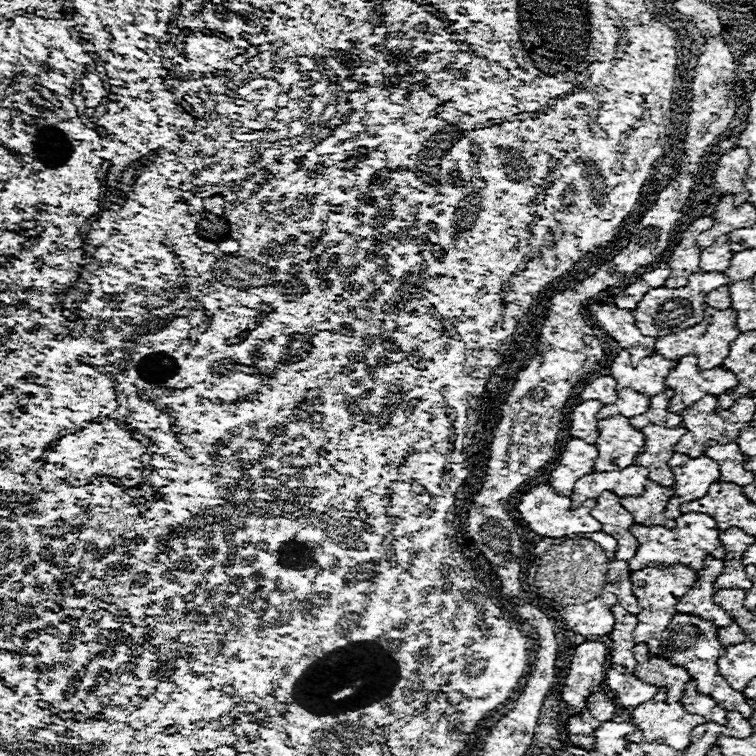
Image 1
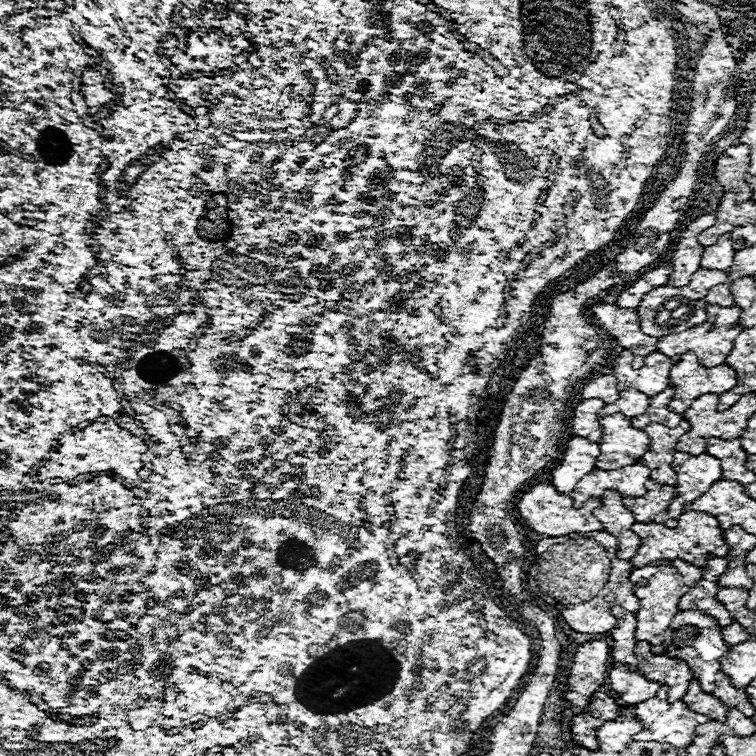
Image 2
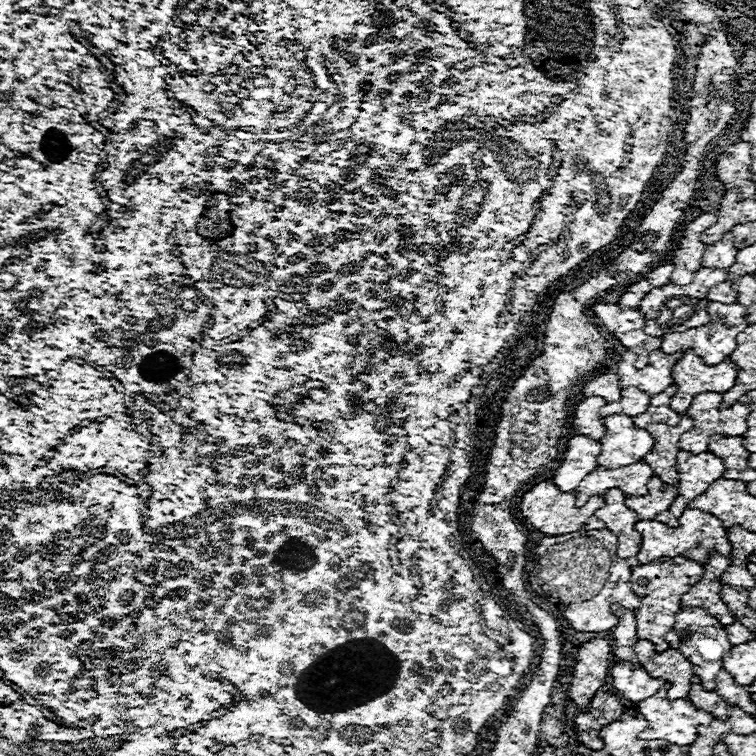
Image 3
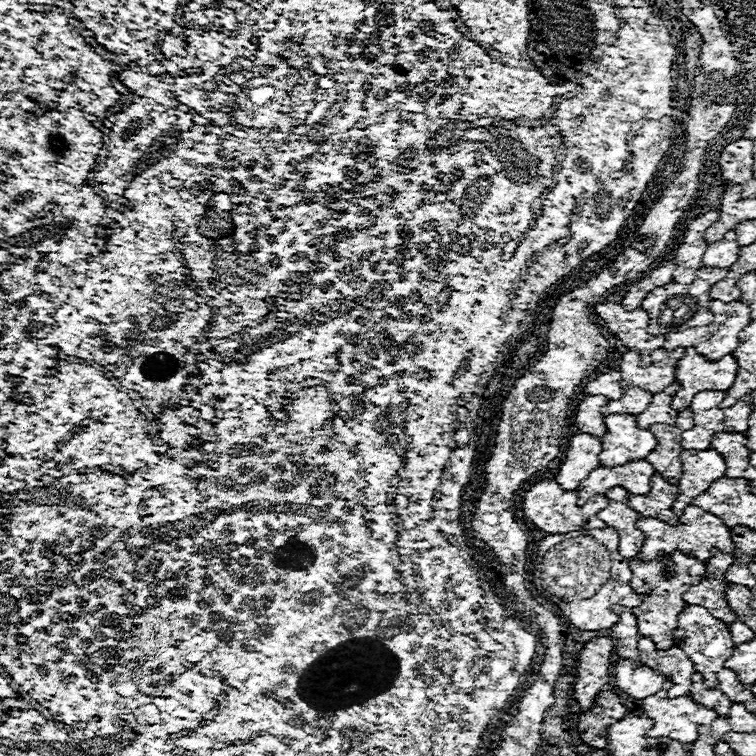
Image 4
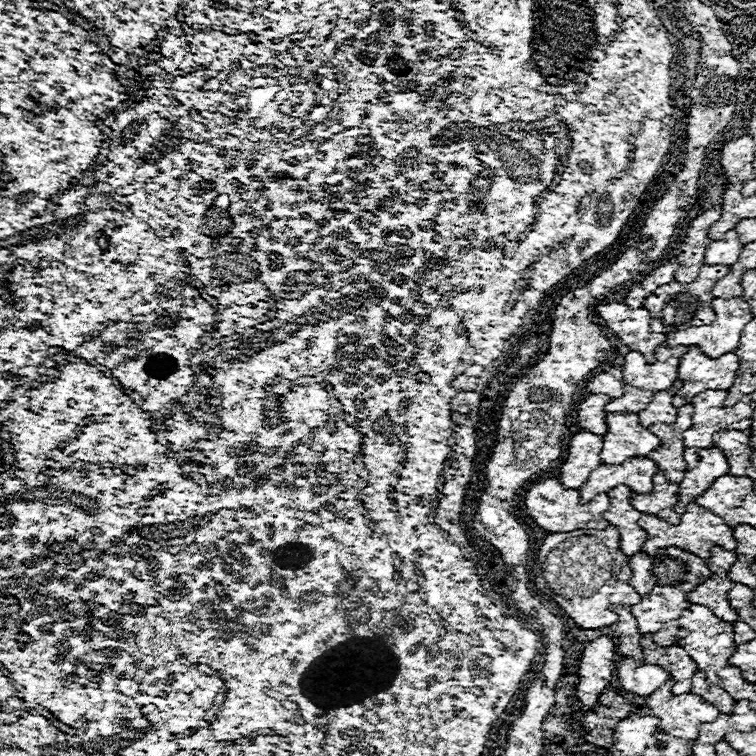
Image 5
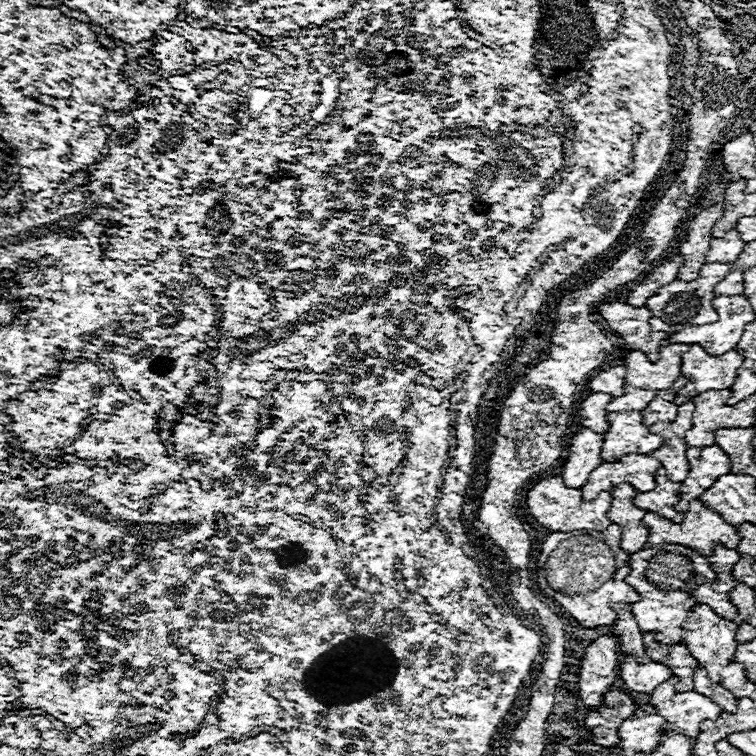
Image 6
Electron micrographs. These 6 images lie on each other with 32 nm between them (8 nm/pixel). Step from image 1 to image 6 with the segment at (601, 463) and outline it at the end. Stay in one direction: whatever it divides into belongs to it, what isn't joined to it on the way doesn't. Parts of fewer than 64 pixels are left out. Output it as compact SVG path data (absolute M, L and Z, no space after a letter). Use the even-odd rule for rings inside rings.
M608 412L610 430L604 434L602 460L618 462L626 454L650 454L664 442L644 424L640 412Z

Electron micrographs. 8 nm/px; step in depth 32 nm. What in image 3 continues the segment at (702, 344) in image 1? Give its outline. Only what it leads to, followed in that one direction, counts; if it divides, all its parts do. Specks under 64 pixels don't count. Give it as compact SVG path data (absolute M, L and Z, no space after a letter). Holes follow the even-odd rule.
M712 302L708 306L708 314L710 314L710 322L704 324L704 326L698 326L698 328L688 328L684 332L672 332L672 334L666 334L662 336L662 346L660 350L666 352L666 354L674 354L674 352L686 352L686 350L694 350L696 354L700 354L700 358L704 360L704 364L720 364L720 360L724 360L734 348L736 348L736 336L746 328L746 322L744 322L744 306L740 304L730 304L730 306L724 306L724 304L718 304L718 302Z

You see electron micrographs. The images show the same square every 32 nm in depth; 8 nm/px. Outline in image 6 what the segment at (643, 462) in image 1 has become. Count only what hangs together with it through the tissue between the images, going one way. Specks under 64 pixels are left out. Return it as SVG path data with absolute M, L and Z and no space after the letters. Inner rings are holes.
M686 402L678 408L678 418L672 424L654 424L650 430L664 438L664 446L654 450L650 456L660 460L660 466L666 470L668 480L682 482L688 476L688 460L684 446L684 432L692 426L694 404Z

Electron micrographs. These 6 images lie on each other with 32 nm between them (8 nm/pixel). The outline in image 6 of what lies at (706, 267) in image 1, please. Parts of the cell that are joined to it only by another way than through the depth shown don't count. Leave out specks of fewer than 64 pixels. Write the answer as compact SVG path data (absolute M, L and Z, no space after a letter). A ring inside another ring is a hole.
M736 228L728 230L728 234L724 234L724 238L714 238L710 242L708 254L706 254L706 262L722 262L722 264L734 264L738 260L738 256L744 250L744 242L740 240L740 234Z

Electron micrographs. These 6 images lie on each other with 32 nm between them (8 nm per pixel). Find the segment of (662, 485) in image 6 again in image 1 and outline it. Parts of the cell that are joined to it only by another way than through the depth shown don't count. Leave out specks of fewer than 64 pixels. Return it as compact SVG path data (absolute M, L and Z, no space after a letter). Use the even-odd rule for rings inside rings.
M648 480L642 496L626 496L620 500L620 504L632 514L636 524L674 528L676 522L664 516L664 508L670 498L672 498L672 488L658 486L656 482Z

